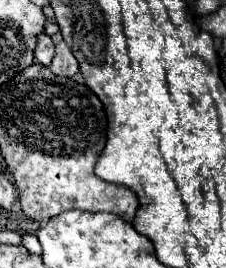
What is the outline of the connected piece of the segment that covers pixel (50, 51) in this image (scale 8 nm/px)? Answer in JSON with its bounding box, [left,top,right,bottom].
[34,33,54,67]

